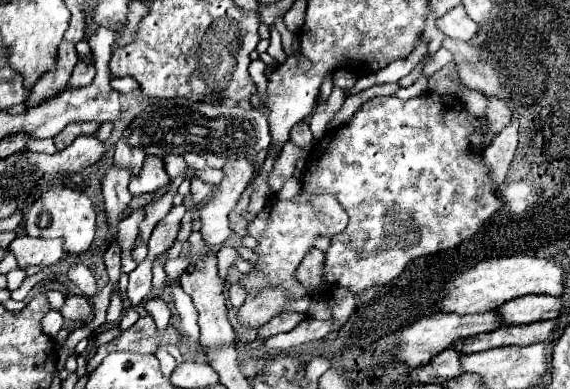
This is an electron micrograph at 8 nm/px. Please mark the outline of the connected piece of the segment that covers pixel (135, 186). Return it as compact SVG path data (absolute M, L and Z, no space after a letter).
M147 155L141 173L129 183L128 189L131 191L131 195L145 195L145 193L153 193L167 181L169 181L169 177L167 177L159 157Z

